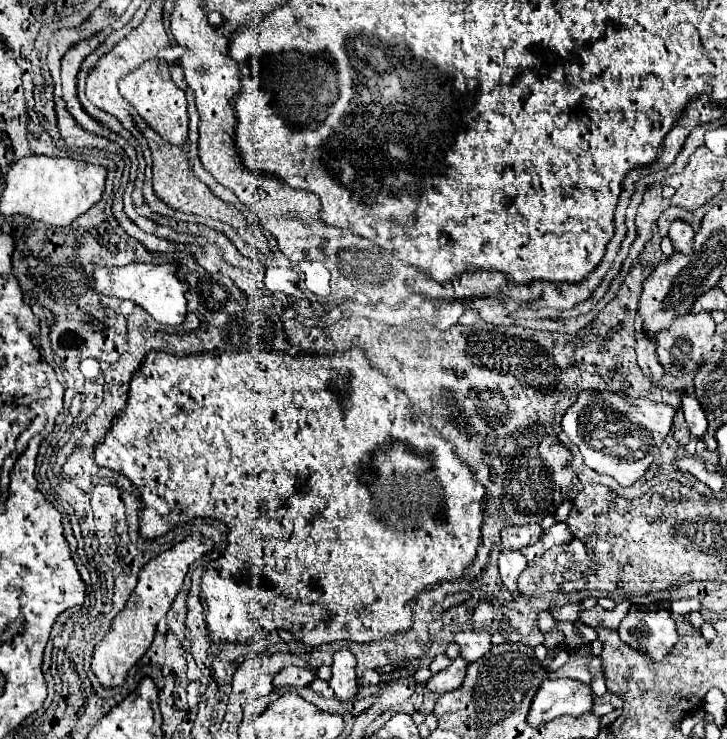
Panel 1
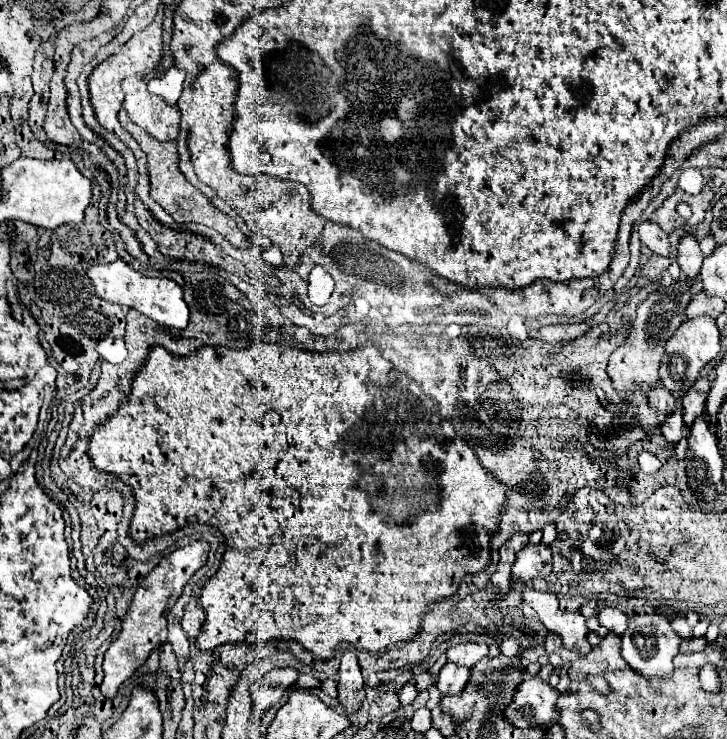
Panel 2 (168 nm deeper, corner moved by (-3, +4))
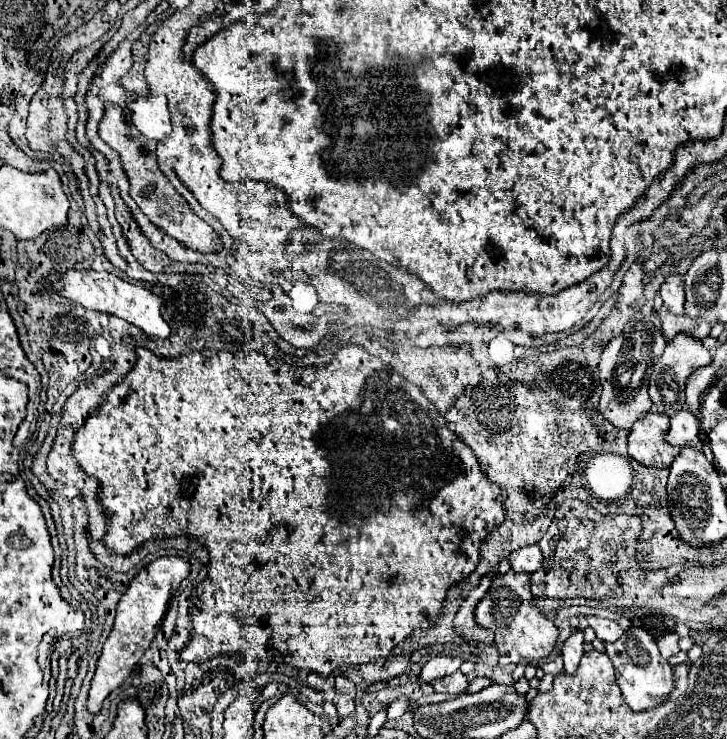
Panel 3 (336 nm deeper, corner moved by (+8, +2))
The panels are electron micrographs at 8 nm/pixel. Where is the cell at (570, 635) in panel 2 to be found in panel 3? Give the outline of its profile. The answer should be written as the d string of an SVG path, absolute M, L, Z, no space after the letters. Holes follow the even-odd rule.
M573 632L569 636L569 640L565 642L563 650L561 650L561 656L563 656L563 662L565 662L565 668L563 672L573 676L577 672L577 666L579 666L579 660L583 656L583 632Z

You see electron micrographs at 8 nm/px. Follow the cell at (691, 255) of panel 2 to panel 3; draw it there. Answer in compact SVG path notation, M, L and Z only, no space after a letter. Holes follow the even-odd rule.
M679 274L667 276L665 284L661 286L661 298L671 314L683 314L685 290L683 290L683 278Z

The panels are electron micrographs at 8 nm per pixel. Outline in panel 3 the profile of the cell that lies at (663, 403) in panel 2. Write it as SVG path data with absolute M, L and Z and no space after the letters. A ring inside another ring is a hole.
M655 410L647 412L645 418L635 422L631 434L627 436L629 456L645 466L669 468L681 448L665 442L665 430L669 430L669 416Z

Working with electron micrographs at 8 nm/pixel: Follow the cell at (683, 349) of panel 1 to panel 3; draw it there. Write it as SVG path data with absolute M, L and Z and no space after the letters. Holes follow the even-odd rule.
M687 334L675 336L673 342L667 344L663 356L655 362L653 372L649 376L649 394L651 394L651 400L657 408L657 412L673 416L673 414L677 414L677 410L683 410L685 408L685 382L687 382L687 378L695 370L703 368L709 362L711 362L711 352L699 340L695 340Z

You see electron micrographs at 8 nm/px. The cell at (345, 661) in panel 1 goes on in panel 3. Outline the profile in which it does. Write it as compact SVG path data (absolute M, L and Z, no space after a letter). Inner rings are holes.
M337 676L335 678L335 700L333 704L337 706L337 712L341 718L349 716L355 710L355 684L345 678L345 676Z

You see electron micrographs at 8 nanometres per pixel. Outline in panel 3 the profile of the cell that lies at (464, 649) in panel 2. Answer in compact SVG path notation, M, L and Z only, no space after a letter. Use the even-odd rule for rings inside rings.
M435 656L435 658L431 658L431 660L423 666L423 670L421 670L421 674L419 674L419 680L425 682L425 684L431 684L431 682L437 680L437 678L443 678L443 676L453 674L455 670L459 670L459 666L461 666L461 658Z

